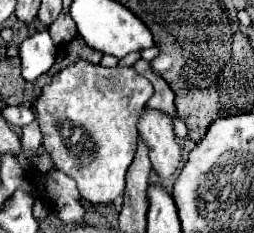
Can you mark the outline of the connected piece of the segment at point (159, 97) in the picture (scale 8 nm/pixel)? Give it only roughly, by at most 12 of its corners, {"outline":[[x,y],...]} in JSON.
{"outline":[[146,60],[134,70],[152,82],[154,96],[146,106],[176,116],[174,92]]}

